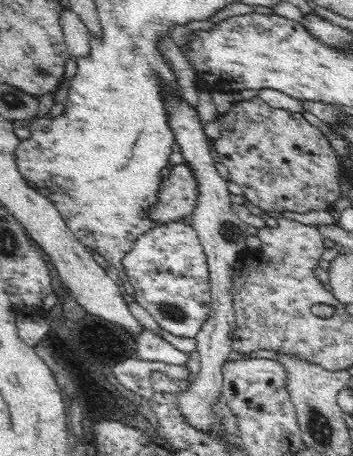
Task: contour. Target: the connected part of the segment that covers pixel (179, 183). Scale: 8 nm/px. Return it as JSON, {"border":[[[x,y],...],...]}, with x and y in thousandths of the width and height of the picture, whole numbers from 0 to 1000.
{"border":[[[527,362],[487,366],[482,384],[453,397],[442,450],[425,461],[431,485],[442,485],[445,493],[470,493],[541,480],[555,436],[561,408],[550,373]]]}

